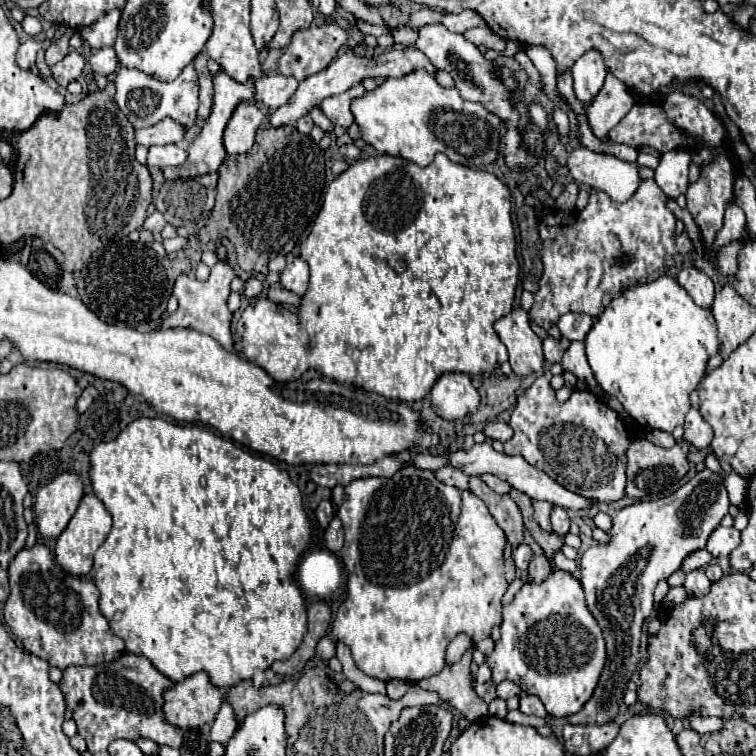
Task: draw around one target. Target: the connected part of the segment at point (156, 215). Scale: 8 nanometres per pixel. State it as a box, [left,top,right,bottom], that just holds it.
[143,212,165,232]

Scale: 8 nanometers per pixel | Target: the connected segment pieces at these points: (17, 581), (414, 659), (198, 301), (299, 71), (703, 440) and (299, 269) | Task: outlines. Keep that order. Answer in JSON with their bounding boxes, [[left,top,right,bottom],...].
[[5,544,125,670],[333,464,507,684],[159,262,241,354],[277,20,347,80],[683,408,713,450],[281,254,309,296]]

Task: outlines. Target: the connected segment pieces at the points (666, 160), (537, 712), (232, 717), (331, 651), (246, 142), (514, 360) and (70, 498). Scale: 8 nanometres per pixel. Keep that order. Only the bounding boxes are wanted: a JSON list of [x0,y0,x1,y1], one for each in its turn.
[[655,150,691,198],[519,694,547,718],[211,700,237,742],[317,638,335,660],[223,102,263,156],[495,308,541,376],[35,472,83,538]]

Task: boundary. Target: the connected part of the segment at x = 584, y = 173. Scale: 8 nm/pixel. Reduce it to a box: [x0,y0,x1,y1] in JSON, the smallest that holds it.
[567,146,641,202]

